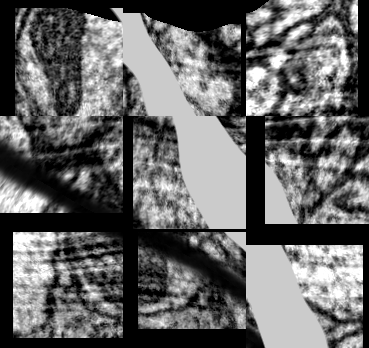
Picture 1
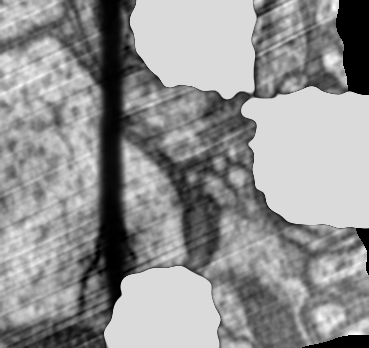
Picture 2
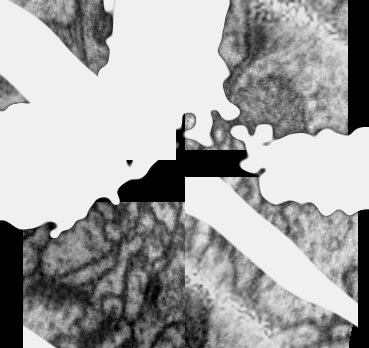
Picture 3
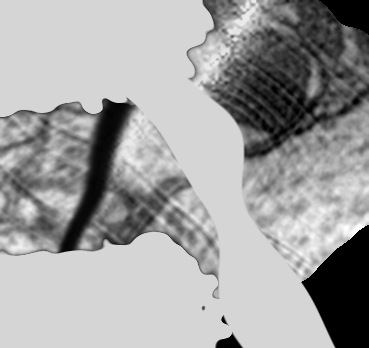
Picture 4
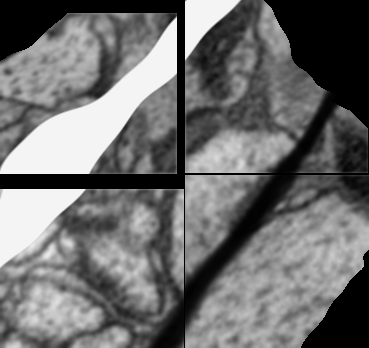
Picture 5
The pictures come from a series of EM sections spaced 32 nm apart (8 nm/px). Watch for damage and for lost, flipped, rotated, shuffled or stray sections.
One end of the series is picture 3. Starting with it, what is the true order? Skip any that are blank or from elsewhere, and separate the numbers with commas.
3, 5, 2, 4, 1

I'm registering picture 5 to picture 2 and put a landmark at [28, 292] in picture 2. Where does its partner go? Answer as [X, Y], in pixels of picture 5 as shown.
[338, 238]

